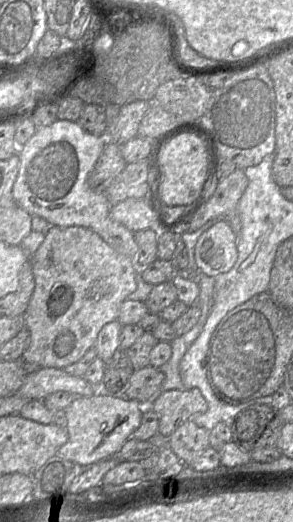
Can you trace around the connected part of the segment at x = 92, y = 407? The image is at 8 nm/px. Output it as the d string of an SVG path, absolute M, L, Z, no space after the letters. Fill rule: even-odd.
M97 391L88 396L75 397L64 411L66 415L67 441L60 447L57 455L83 466L91 466L97 462L111 458L120 451L124 443L132 437L133 433L140 426L144 406L123 395L112 395Z

